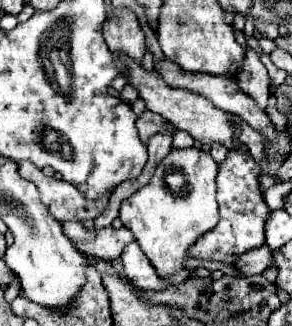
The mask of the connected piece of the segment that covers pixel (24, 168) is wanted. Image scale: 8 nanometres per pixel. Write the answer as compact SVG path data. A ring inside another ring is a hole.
M18 162L18 174L36 184L42 204L60 222L64 222L64 220L76 220L76 222L94 220L108 206L106 198L86 200L84 196L80 196L76 186L72 186L64 180L46 176L40 168L36 168L30 162Z

